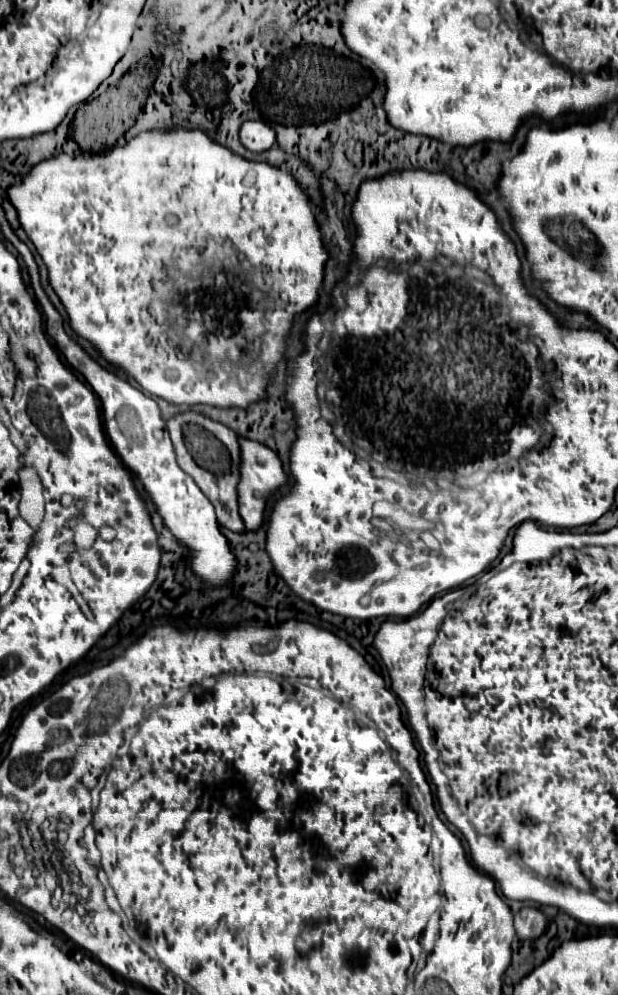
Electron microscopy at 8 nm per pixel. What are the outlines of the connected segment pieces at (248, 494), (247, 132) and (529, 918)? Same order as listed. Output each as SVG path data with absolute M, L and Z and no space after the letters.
M238 438L240 444L240 482L238 482L238 510L240 510L240 518L244 522L244 526L248 530L254 530L262 524L262 516L264 516L264 506L266 506L266 498L268 494L282 486L286 482L286 474L282 470L282 464L278 460L278 456L248 438Z
M244 122L238 132L240 144L250 152L262 152L268 150L274 144L272 128L260 124L260 122Z
M524 906L516 912L514 926L516 926L516 934L520 940L534 940L544 932L546 916L538 908Z

